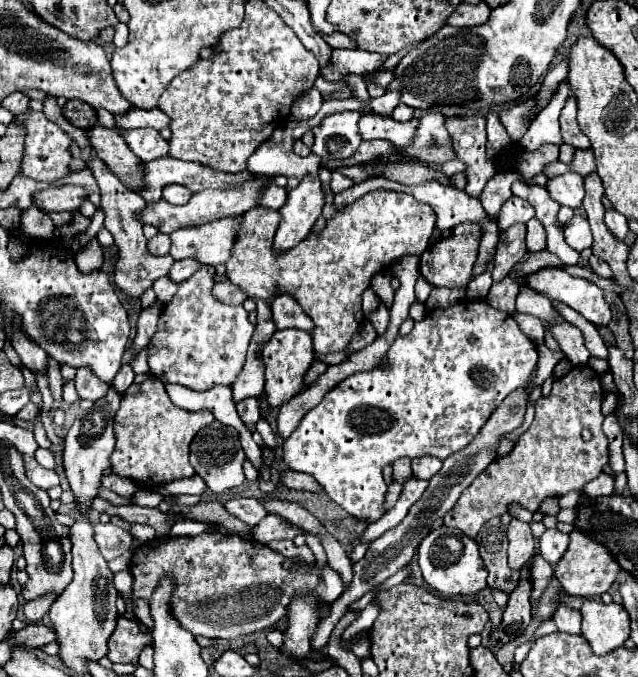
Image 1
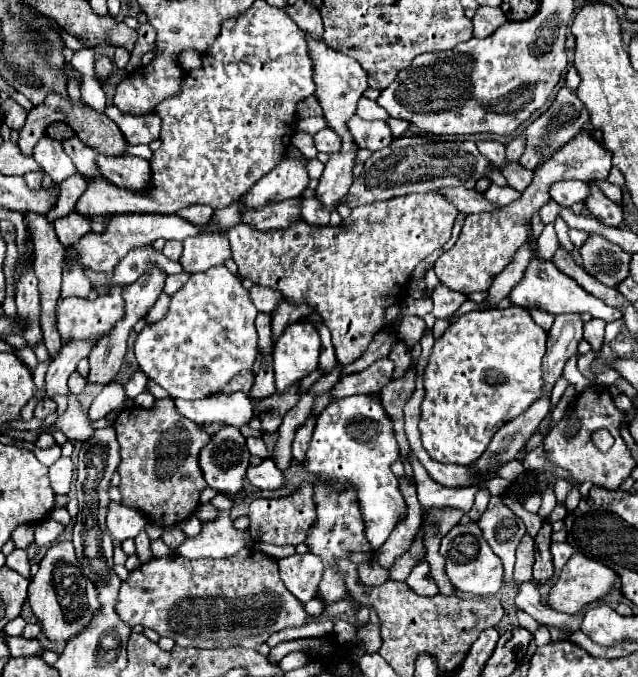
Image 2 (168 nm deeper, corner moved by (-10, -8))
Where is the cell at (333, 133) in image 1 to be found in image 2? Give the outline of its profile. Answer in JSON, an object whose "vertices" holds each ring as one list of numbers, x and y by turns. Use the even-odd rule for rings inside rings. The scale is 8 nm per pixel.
{"vertices":[[321,130,313,136,315,146,319,152,327,152,327,154,339,154,339,134,335,134,335,130]]}

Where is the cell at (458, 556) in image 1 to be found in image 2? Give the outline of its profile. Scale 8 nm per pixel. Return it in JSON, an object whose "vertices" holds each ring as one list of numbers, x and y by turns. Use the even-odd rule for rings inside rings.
{"vertices":[[475,522,467,526,453,526,449,534,443,536,439,552,443,552,445,574,449,582,455,586,455,590,471,596,493,596,499,592,503,584,503,564,493,554]]}

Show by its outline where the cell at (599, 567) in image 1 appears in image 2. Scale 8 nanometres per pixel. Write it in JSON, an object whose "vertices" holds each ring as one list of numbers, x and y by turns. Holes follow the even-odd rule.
{"vertices":[[577,552,575,556,569,558,567,566,563,566,561,570,561,576,557,580,557,584,551,588,551,594,549,594,549,606,557,612,565,612,565,614,577,614,583,606,595,602,595,600,601,600,605,594,611,592,613,584,617,582,617,574,607,568,605,564,599,564,591,558,587,558,585,554]]}

